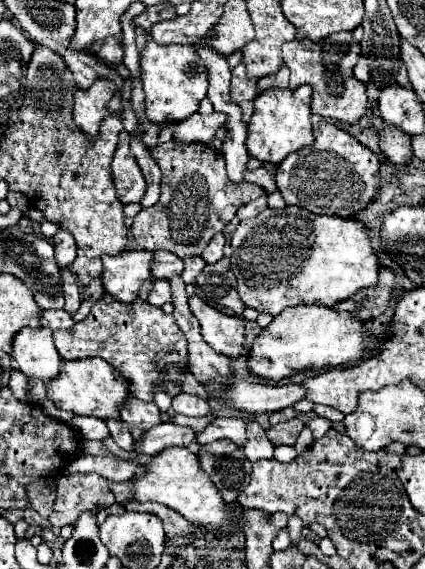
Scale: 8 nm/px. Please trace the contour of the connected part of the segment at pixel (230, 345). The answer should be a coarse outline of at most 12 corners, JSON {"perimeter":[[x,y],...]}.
{"perimeter":[[191,296],[203,340],[231,360],[243,354],[243,320]]}

